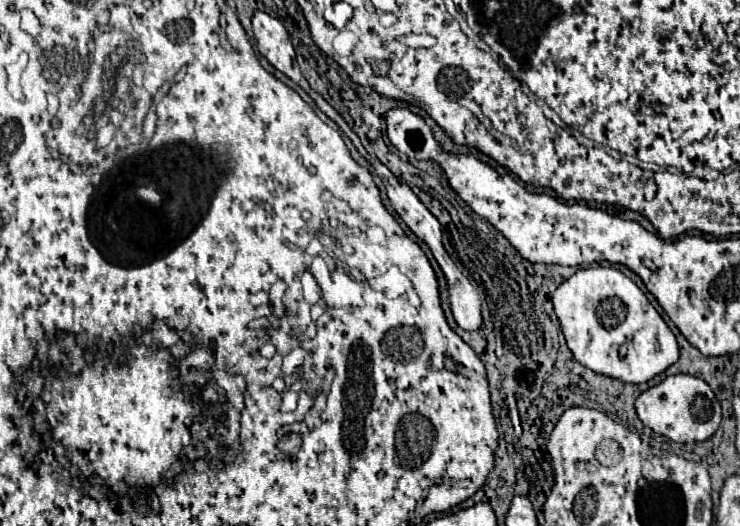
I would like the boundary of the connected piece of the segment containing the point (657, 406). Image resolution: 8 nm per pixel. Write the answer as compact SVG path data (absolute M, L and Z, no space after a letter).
M675 374L665 378L661 384L645 390L635 400L637 414L641 422L653 432L675 440L675 442L701 442L711 438L721 424L721 406L709 388L709 384L701 378L689 374Z

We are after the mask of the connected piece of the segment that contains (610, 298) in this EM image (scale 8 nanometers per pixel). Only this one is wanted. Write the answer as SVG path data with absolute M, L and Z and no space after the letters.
M613 266L583 268L575 272L571 278L567 278L553 294L553 312L559 318L567 346L573 352L575 360L597 374L617 378L621 382L641 384L659 376L679 360L679 346L669 326L649 304L647 296L637 288L637 284Z

